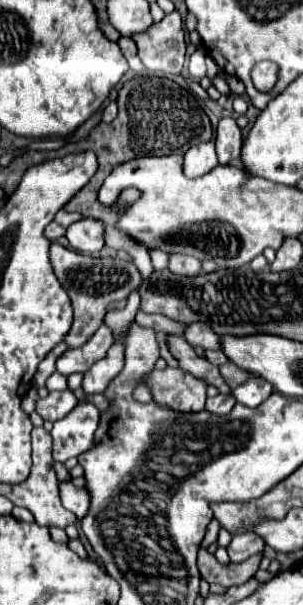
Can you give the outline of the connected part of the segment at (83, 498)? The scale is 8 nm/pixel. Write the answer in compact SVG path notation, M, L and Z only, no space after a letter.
M64 482L60 484L60 498L64 508L74 512L78 520L82 520L82 516L86 516L86 512L90 510L90 494L86 492L86 488L78 488L70 482Z

